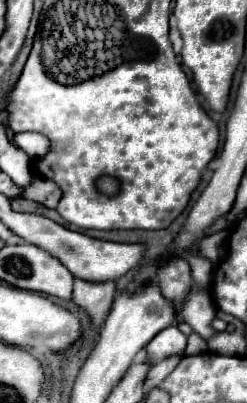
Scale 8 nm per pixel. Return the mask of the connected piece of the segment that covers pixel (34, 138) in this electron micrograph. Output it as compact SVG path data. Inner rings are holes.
M34 132L16 134L16 144L18 144L18 147L22 148L32 160L34 160L34 158L40 158L40 156L46 156L46 154L48 154L48 148L50 148L50 140L46 140L46 138L40 136L40 134L34 134Z

